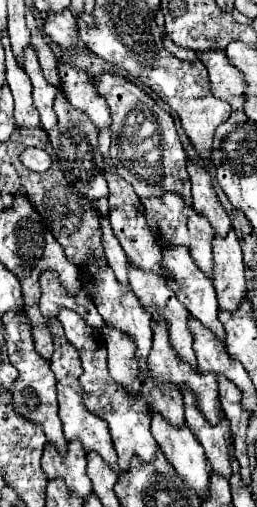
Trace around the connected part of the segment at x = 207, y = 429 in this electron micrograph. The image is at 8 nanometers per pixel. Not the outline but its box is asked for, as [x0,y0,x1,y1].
[182,390,234,478]

